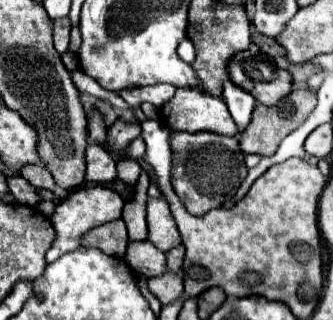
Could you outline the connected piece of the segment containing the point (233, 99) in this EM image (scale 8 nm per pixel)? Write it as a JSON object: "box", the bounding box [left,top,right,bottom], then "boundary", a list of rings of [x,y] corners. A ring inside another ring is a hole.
{"box":[222,80,256,140],"boundary":[[[228,80],[224,82],[222,98],[224,98],[224,102],[226,102],[226,106],[228,106],[228,110],[230,110],[232,118],[234,118],[234,122],[236,122],[236,126],[238,126],[236,138],[240,140],[242,132],[246,130],[246,126],[248,126],[250,120],[252,120],[252,110],[254,110],[254,106],[256,106],[256,100],[254,100],[252,94],[244,92],[242,88],[236,88],[236,86],[234,86],[232,82],[228,82]]]}

